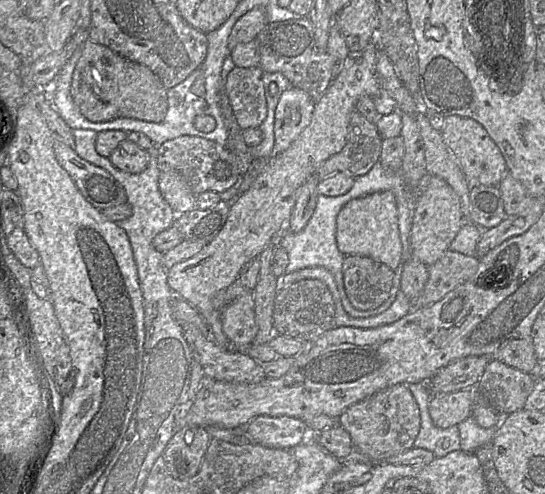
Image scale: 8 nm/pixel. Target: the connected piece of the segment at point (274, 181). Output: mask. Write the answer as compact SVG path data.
M376 42L369 43L361 52L351 54L345 62L342 71L333 78L326 92L320 99L315 101L315 106L310 123L302 130L291 145L280 153L275 153L267 158L262 171L244 194L231 203L227 221L219 234L195 256L174 264L168 270L168 283L176 294L192 306L204 318L209 326L211 340L221 347L230 348L231 342L222 329L222 311L213 307L212 297L220 290L231 285L240 275L245 264L259 257L269 243L282 233L292 215L299 190L304 183L317 174L319 167L332 155L340 152L347 142L351 113L355 110L357 100L363 95L374 96L380 88L377 77L378 45Z

